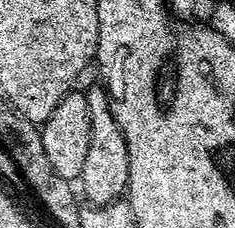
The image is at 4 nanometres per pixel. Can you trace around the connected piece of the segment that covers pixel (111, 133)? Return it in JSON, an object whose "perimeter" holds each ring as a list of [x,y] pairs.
{"perimeter":[[[103,87],[87,89],[84,97],[86,106],[90,106],[90,151],[86,153],[78,188],[89,205],[114,204],[128,191],[130,158],[126,154],[126,138],[122,130],[118,130],[118,122],[114,122],[108,94]]]}

